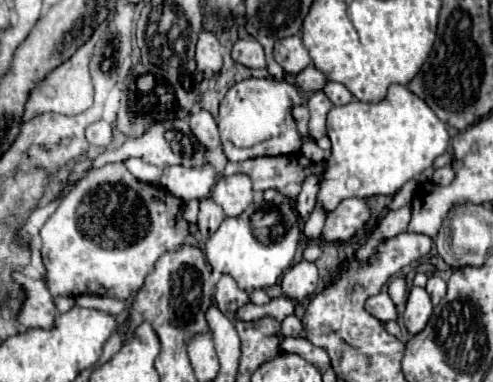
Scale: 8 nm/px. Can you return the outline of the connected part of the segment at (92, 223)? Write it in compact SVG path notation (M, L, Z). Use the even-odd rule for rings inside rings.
M106 164L98 170L90 170L82 180L78 180L40 230L48 290L52 296L76 298L82 294L96 294L128 300L142 286L142 280L150 268L154 268L158 256L166 250L180 248L188 236L190 222L184 218L184 202L178 196L134 178L122 164ZM156 194L166 194L166 202Z

